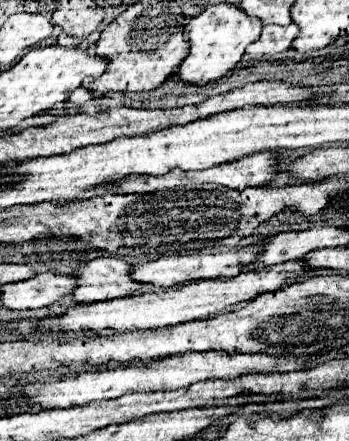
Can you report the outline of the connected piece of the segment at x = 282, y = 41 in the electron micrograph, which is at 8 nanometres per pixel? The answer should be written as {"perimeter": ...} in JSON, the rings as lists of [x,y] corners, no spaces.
{"perimeter":[[[291,23],[287,27],[265,25],[261,37],[247,47],[243,61],[269,61],[269,59],[273,59],[273,55],[291,47],[297,33],[299,33],[299,27],[295,23]]]}

